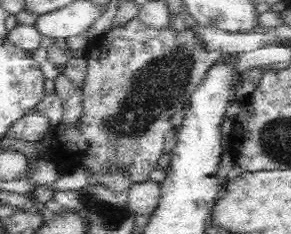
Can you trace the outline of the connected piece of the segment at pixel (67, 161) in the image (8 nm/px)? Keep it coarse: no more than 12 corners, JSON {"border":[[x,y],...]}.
{"border":[[138,16],[86,46],[62,171],[148,180],[220,51]]}

